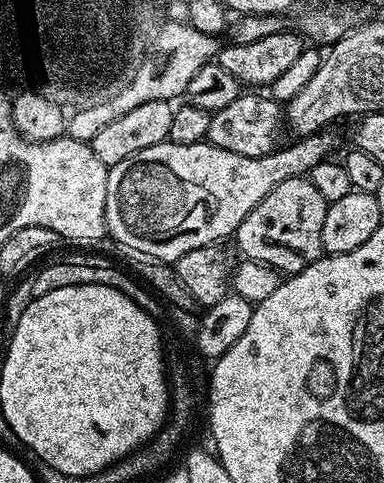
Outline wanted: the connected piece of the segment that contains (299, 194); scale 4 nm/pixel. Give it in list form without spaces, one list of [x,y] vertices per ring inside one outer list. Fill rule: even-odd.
[[[300,176],[281,180],[273,192],[269,192],[241,220],[235,229],[233,242],[239,245],[240,255],[249,260],[271,266],[284,275],[300,274],[305,267],[324,257],[321,228],[325,228],[325,212],[329,203],[317,188],[313,188],[310,177]]]

